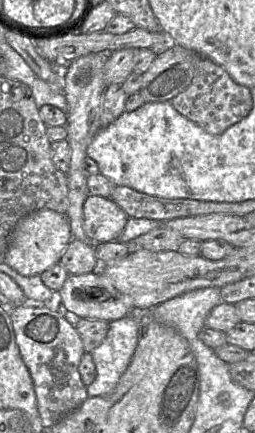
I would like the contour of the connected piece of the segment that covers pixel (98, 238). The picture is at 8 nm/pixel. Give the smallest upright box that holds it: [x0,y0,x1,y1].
[83,194,128,244]

